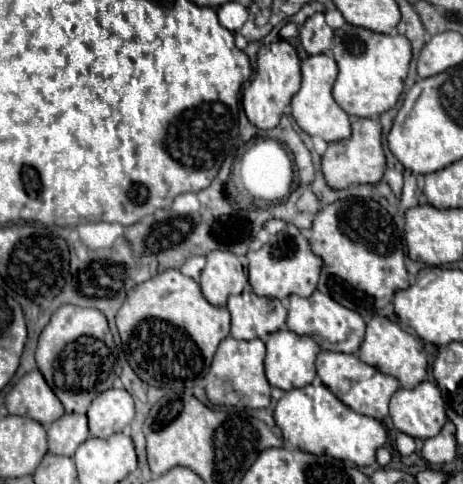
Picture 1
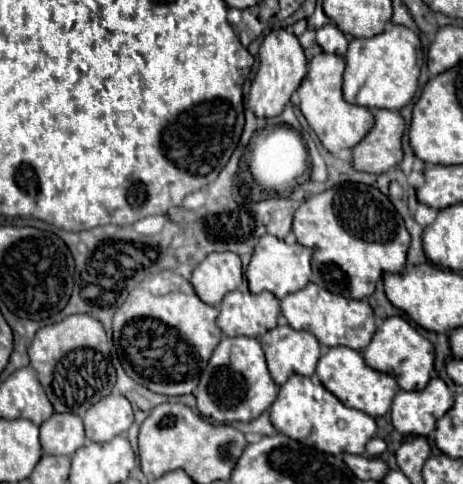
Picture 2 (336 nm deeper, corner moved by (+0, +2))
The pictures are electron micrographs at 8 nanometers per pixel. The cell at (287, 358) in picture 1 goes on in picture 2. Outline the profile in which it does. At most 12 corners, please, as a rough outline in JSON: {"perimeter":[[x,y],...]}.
{"perimeter":[[292,326],[260,342],[276,384],[316,372],[320,344]]}

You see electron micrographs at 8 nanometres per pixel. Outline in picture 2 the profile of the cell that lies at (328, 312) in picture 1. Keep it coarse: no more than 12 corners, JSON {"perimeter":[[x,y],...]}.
{"perimeter":[[312,282],[282,298],[294,330],[362,352],[376,332],[368,300]]}

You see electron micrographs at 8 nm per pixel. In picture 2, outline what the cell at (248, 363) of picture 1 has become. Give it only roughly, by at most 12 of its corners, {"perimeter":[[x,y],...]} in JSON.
{"perimeter":[[224,336],[198,384],[216,422],[258,418],[276,398],[258,338]]}

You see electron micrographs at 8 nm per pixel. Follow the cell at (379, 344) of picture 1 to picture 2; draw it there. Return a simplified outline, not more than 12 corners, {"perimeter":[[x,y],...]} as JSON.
{"perimeter":[[402,316],[386,318],[362,352],[370,368],[422,390],[434,346]]}

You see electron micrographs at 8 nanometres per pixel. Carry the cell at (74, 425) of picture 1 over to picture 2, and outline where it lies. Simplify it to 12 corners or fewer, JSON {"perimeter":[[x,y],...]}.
{"perimeter":[[52,414],[40,426],[46,454],[72,456],[84,442],[76,414]]}

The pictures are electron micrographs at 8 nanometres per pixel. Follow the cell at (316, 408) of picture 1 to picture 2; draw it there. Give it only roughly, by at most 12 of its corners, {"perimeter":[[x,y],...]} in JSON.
{"perimeter":[[294,374],[270,406],[288,438],[364,454],[376,420]]}

